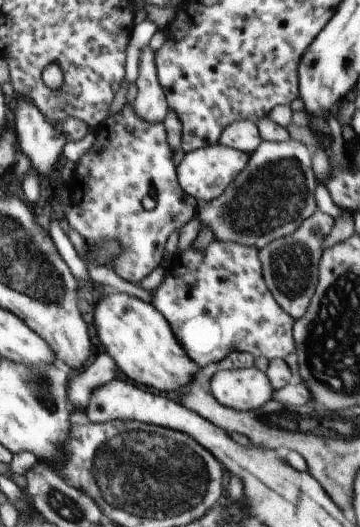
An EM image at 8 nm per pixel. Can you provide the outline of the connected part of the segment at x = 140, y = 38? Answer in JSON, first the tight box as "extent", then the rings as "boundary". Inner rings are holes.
{"extent":[125,18,158,83],"boundary":[[[148,18],[134,27],[126,49],[125,80],[130,83],[138,78],[139,58],[142,47],[150,43],[150,39],[158,29],[157,24]]]}

